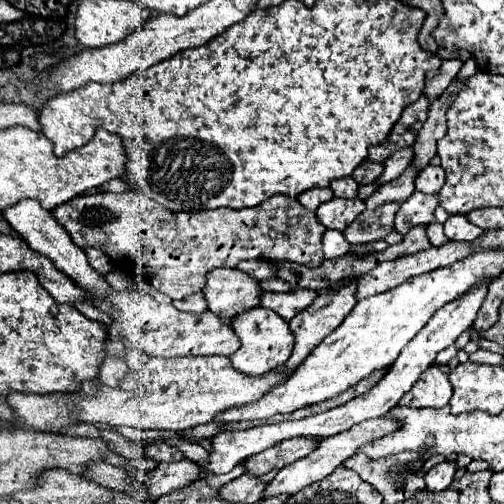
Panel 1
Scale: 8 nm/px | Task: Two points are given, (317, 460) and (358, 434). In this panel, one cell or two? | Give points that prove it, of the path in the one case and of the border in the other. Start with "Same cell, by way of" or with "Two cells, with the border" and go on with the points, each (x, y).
Same cell, by way of (336, 445)

